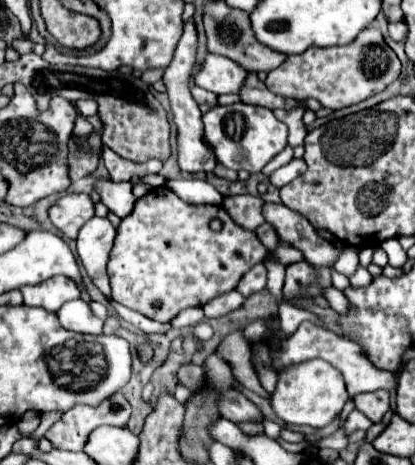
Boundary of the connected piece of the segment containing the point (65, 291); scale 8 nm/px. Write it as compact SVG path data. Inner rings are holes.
M53 277L39 285L31 285L29 289L21 289L25 305L43 307L45 311L55 313L63 303L77 299L79 289L67 277Z

